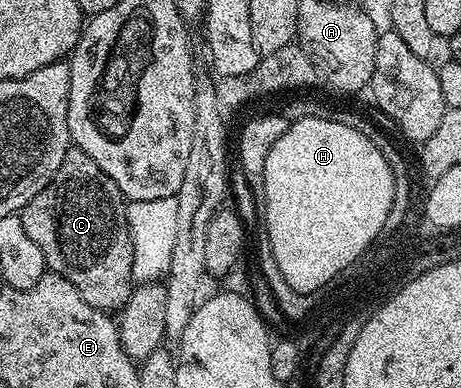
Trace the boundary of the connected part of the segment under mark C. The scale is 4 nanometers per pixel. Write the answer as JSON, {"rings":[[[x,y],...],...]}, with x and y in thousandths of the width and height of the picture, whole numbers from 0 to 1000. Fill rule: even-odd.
{"rings":[[[152,381],[102,485],[78,500],[41,552],[59,608],[93,647],[100,688],[154,722],[189,784],[230,804],[260,802],[293,745],[289,621],[278,580],[254,582],[260,510],[249,464],[230,454],[189,392]]]}

